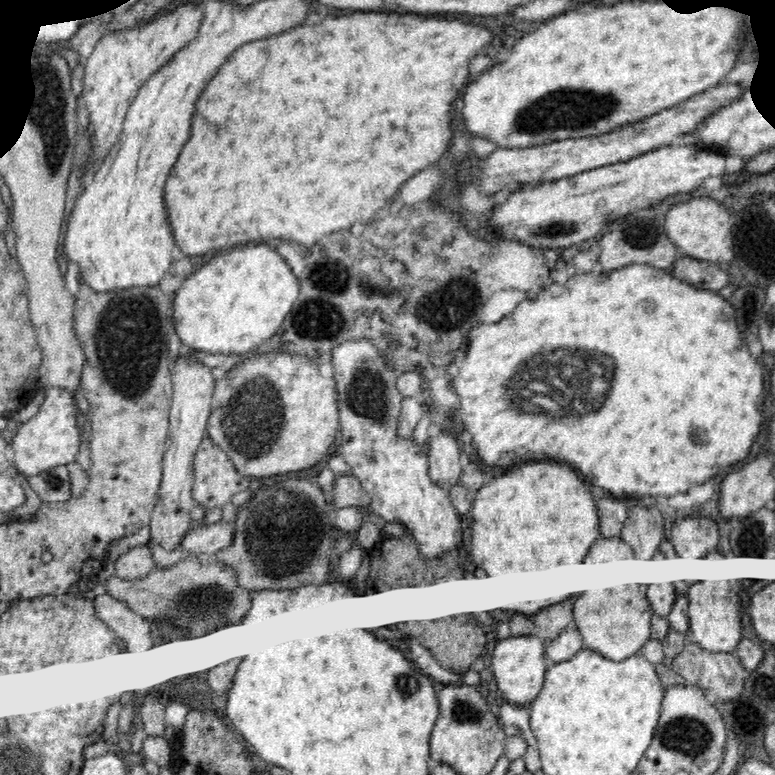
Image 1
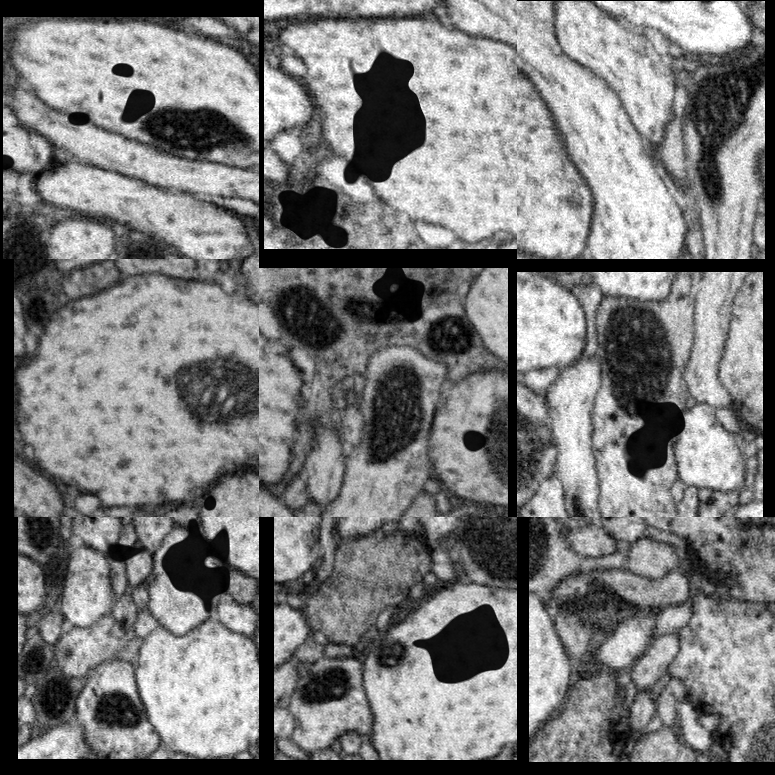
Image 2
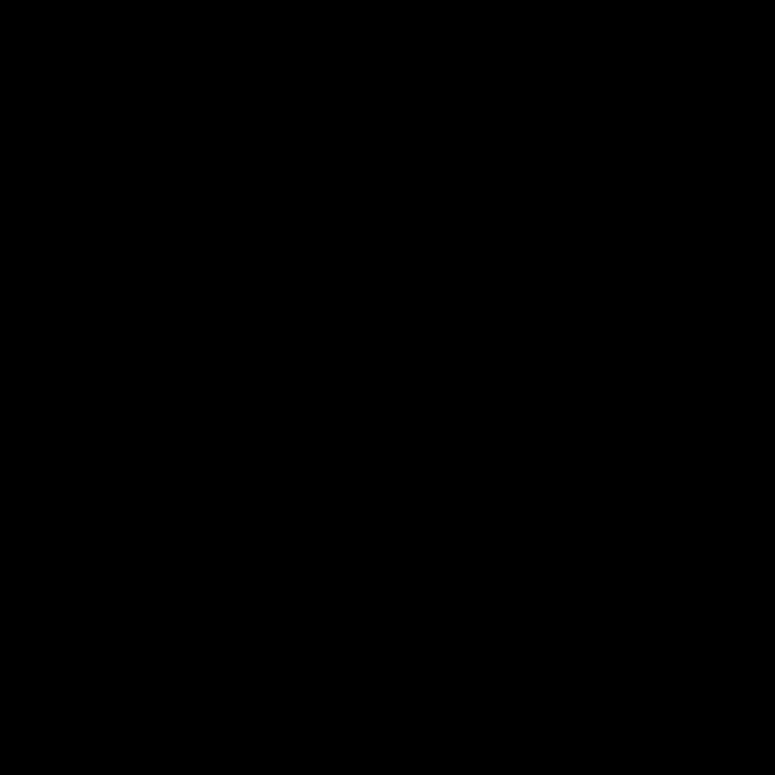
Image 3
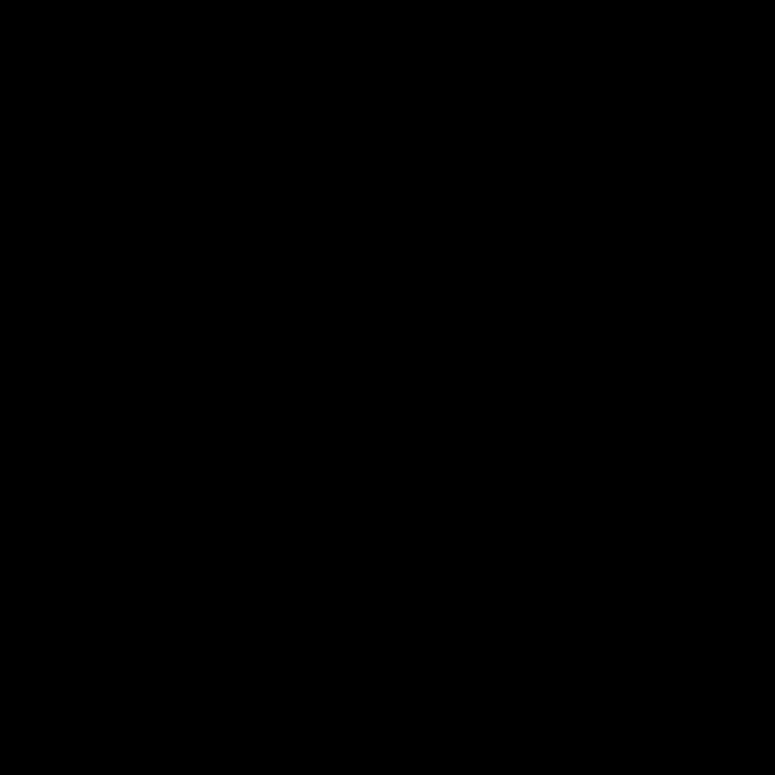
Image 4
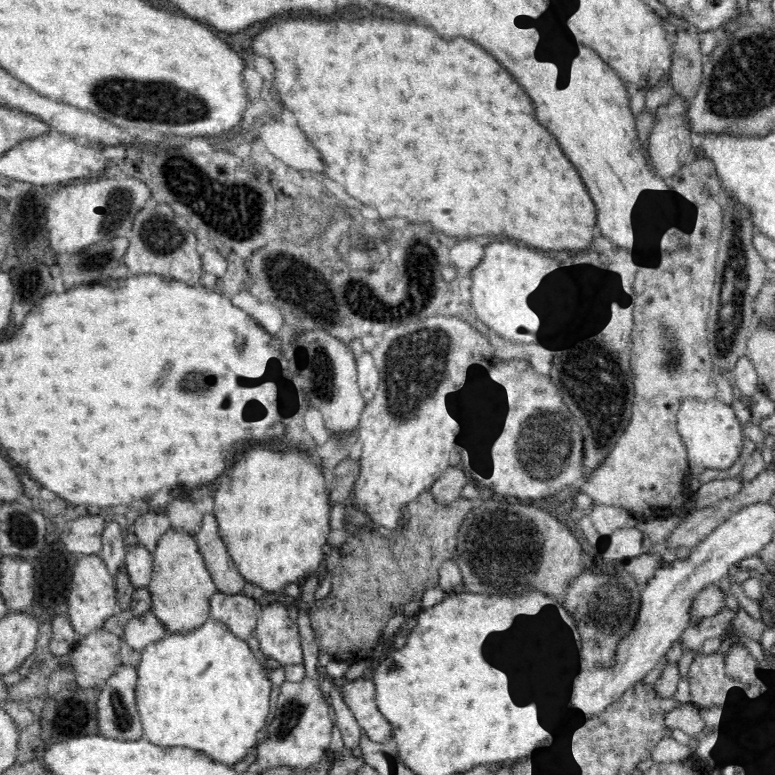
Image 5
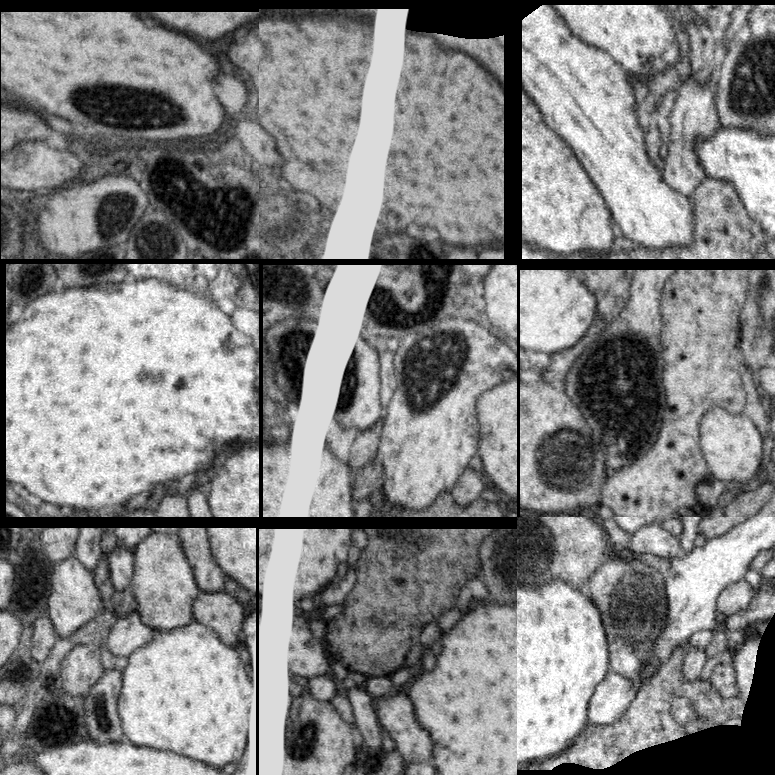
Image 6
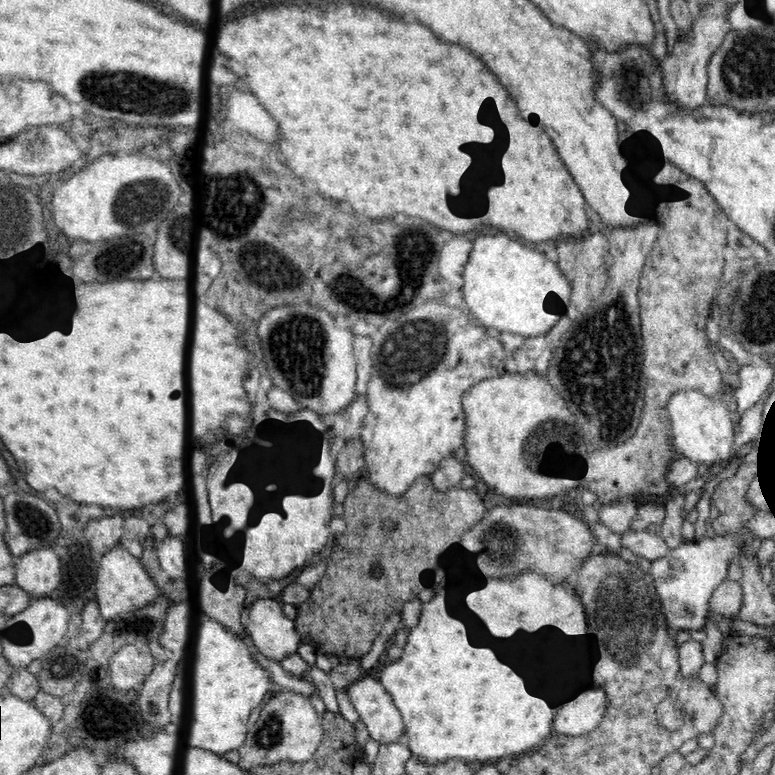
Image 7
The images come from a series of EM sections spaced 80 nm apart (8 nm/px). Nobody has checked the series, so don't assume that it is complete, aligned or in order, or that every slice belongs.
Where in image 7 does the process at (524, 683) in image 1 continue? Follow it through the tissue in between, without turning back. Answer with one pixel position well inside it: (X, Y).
(275, 635)

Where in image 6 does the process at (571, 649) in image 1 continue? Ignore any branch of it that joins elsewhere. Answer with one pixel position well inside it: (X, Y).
(217, 610)

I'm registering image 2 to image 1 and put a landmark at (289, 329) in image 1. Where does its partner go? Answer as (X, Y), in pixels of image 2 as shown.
(475, 349)

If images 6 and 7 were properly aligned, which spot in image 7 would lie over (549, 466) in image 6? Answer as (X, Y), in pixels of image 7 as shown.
(527, 453)

